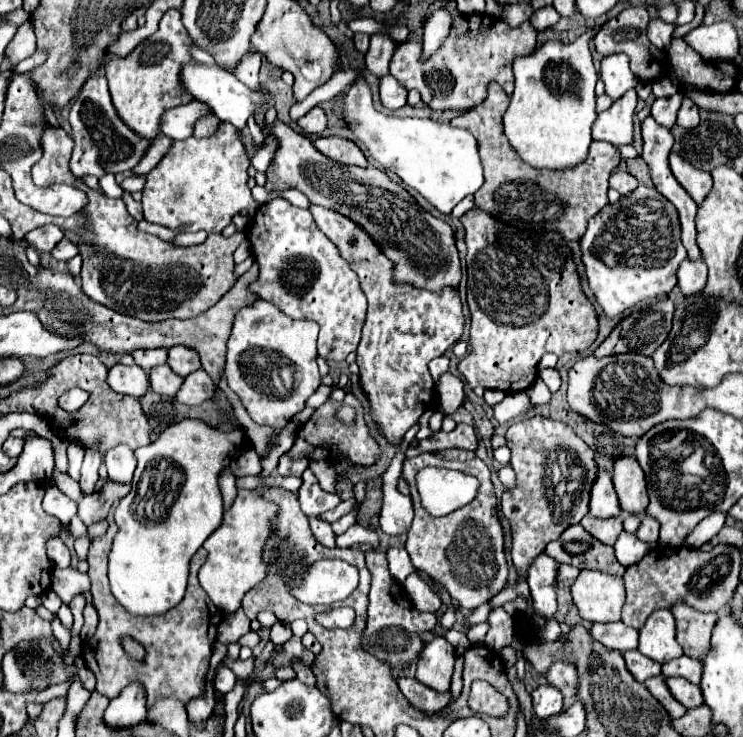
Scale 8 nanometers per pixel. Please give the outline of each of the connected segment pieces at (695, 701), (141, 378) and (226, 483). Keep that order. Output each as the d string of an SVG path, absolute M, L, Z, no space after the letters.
M668 677L666 685L668 685L670 693L674 695L674 699L678 703L682 703L686 709L692 709L692 707L698 707L704 703L704 699L700 695L700 687L688 683L684 677Z
M116 363L110 371L108 371L108 385L112 387L112 391L122 393L122 395L130 395L130 397L142 397L148 389L150 389L150 381L144 369L140 369L138 365L120 365Z
M230 469L222 471L224 475L220 475L220 491L222 491L222 497L224 497L224 509L228 511L228 507L232 507L234 499L236 499L236 477L232 475Z

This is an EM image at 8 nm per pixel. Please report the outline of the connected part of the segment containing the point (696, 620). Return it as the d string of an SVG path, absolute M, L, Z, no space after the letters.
M684 603L672 607L676 617L676 641L682 645L688 657L704 661L704 651L708 651L712 627L716 625L716 613L700 613Z

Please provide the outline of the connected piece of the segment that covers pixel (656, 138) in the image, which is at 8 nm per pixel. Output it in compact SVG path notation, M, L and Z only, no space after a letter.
M646 117L642 121L642 139L644 139L644 151L642 151L642 157L644 161L648 163L650 167L650 175L652 175L652 181L654 181L654 187L668 199L674 203L674 207L678 209L680 213L680 223L682 223L682 243L688 251L688 257L690 259L702 259L700 255L700 249L698 249L698 243L696 243L696 211L698 211L698 205L690 199L690 195L680 187L680 183L676 183L670 167L668 167L668 155L670 155L670 149L674 145L674 137L672 133L666 129L666 127L660 127L652 117Z

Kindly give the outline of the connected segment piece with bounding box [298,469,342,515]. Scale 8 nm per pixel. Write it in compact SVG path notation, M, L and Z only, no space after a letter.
M306 469L302 473L302 487L298 491L298 501L306 515L322 515L324 511L334 509L342 499L338 493L324 493L314 473Z

